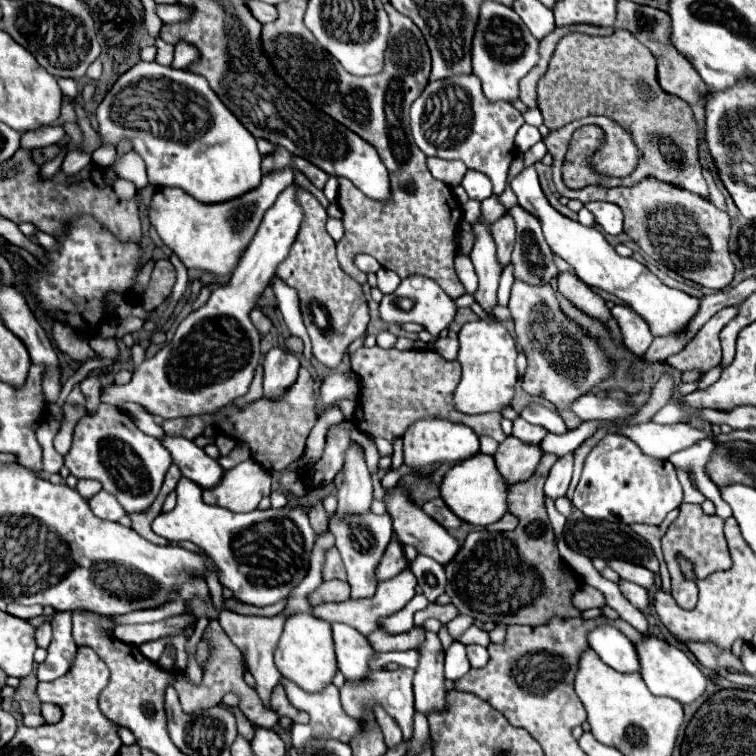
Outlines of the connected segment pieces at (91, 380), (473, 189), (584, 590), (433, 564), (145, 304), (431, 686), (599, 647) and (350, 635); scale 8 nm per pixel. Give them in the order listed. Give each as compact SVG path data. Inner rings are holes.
M92 374L88 376L82 384L80 384L80 390L86 398L86 414L94 414L98 404L100 404L100 392L102 392L102 386L100 386L100 376L98 374Z
M468 170L466 176L464 176L464 180L462 180L462 186L464 186L464 190L468 192L468 196L472 200L482 202L488 196L492 196L492 184L490 184L490 180L482 172Z
M584 584L584 586L576 592L574 602L576 602L576 608L582 608L582 610L588 610L588 608L602 608L602 606L606 604L606 602L604 602L604 596L602 596L598 590L590 588L588 584Z
M418 554L418 558L410 562L410 570L416 574L418 584L422 586L422 592L428 598L428 602L436 602L436 598L444 594L446 572L436 560Z
M168 258L164 260L158 260L154 270L152 270L152 278L150 278L150 284L144 292L144 298L142 298L142 308L144 310L154 310L158 308L172 292L172 286L176 282L176 270L174 266L170 264Z
M424 628L424 642L416 648L420 662L414 674L414 698L416 710L422 714L438 712L444 708L444 648L440 638Z
M598 624L594 630L588 632L588 646L600 656L600 660L604 660L604 664L618 672L640 670L634 644L610 624Z
M332 624L332 638L338 668L348 680L358 680L368 674L368 658L374 654L368 640L346 624Z

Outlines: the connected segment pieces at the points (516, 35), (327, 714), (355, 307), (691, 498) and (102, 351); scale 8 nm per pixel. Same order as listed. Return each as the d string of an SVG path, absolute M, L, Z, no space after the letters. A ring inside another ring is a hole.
M482 2L478 24L472 38L472 72L480 78L488 100L518 98L518 82L538 60L538 40L528 32L520 16L500 2Z
M282 678L280 684L284 686L290 704L292 704L294 708L304 710L304 712L310 716L310 722L308 722L306 726L304 726L304 724L302 724L302 726L300 726L300 724L292 726L292 744L296 746L296 750L300 750L302 744L304 744L306 740L314 738L314 736L334 738L334 740L340 740L340 742L348 742L348 740L360 730L360 722L354 720L354 718L350 718L350 716L346 716L346 712L340 708L338 688L336 688L334 684L324 686L322 692L304 692L300 686L296 686L294 682L290 682L290 680L286 680L286 678Z
M296 186L296 200L304 208L304 218L288 258L284 258L278 264L274 276L284 280L284 284L292 286L298 292L304 326L310 334L316 360L326 368L336 368L346 348L366 332L370 320L368 304L362 286L356 280L352 280L336 260L336 244L324 228L328 220L326 210L302 186Z
M677 469L676 472L683 490L683 502L702 504L705 500L705 496L698 489L695 489L692 486L691 481L688 478L688 474L681 469Z
M92 338L90 346L102 358L116 360L116 356L118 356L118 348L116 348L116 340L114 338Z

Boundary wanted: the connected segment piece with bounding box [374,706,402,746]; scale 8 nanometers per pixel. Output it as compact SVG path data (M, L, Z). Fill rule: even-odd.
M376 706L374 710L376 714L376 722L384 734L384 740L386 740L386 746L396 746L398 742L402 742L402 732L400 732L400 726L396 724L394 718L390 718L382 706Z

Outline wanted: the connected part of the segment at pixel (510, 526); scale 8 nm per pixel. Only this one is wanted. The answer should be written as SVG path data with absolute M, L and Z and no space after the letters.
M506 512L498 522L488 524L486 528L492 530L492 532L510 532L510 530L514 530L516 526L518 526L518 518L516 518L512 512Z

